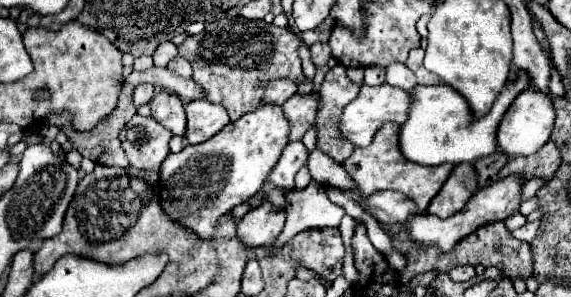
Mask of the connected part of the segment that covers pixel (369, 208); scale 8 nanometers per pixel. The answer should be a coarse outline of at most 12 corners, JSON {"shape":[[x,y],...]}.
{"shape":[[338,188],[354,198],[378,224],[400,224],[416,214],[416,204],[396,190],[364,196]]}

